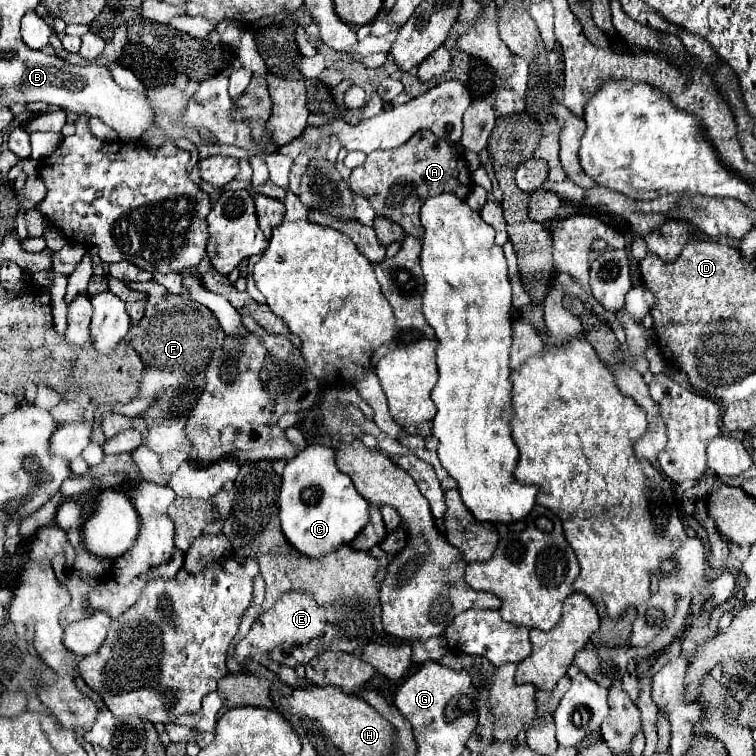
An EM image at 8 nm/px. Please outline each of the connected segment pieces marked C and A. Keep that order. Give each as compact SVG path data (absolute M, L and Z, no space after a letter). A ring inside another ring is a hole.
M309 445L303 451L299 451L283 471L283 485L281 485L281 495L279 495L279 517L281 517L281 529L287 537L287 541L301 553L309 557L319 557L329 551L335 551L339 545L351 543L367 525L369 517L369 503L355 491L353 481L349 475L341 473L335 465L335 451L323 445ZM305 489L315 489L315 503L305 501L303 493Z
M419 131L405 145L389 151L375 151L367 155L367 161L353 169L349 175L351 191L365 197L377 215L401 225L411 237L421 239L423 227L419 221L419 209L423 201L433 195L451 193L465 199L473 187L467 161L457 153L451 141L435 137L431 131Z

